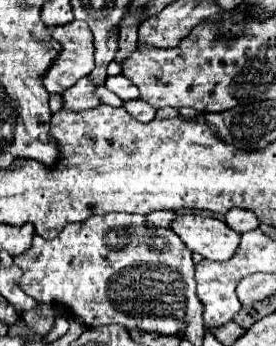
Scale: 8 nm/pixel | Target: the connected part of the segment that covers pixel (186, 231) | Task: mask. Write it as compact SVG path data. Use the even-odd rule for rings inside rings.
M178 215L170 229L184 245L210 261L226 261L236 251L240 235L220 219L196 219L194 215Z

